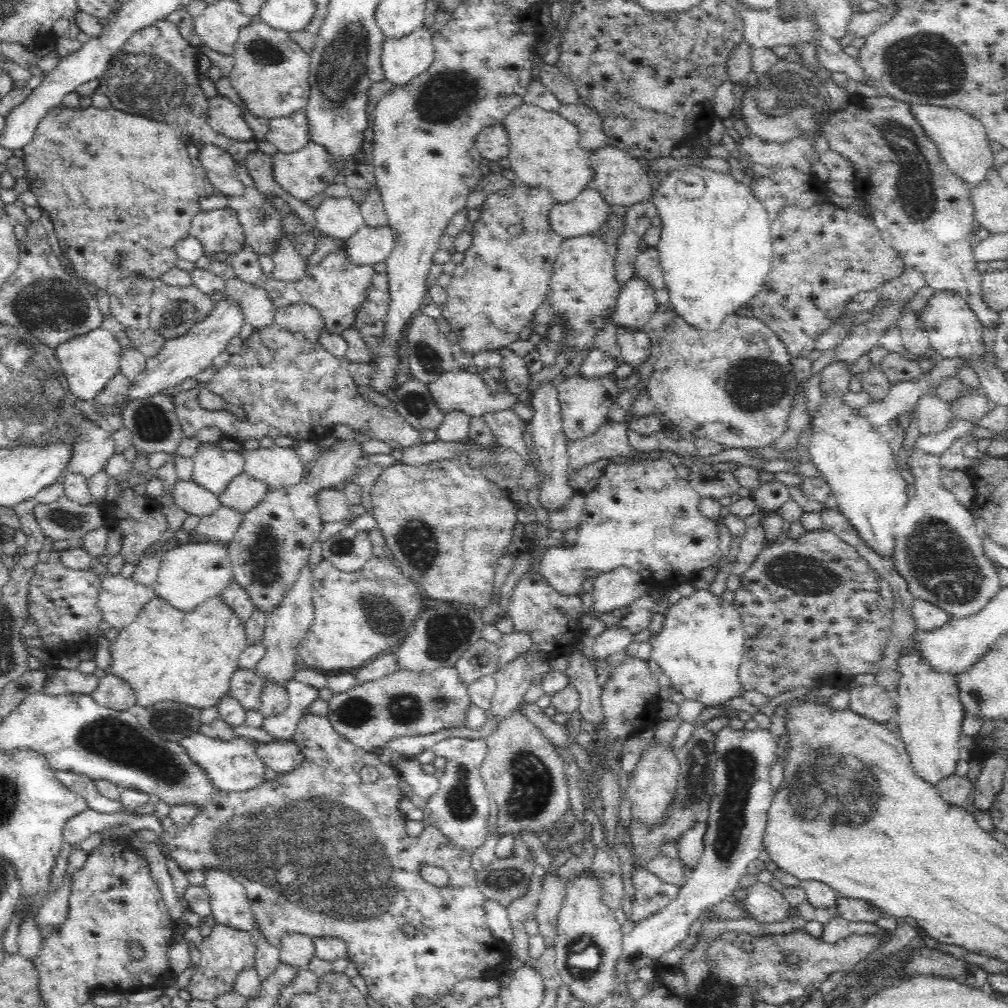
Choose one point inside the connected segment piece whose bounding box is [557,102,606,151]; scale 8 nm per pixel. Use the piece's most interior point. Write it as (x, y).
(586, 119)

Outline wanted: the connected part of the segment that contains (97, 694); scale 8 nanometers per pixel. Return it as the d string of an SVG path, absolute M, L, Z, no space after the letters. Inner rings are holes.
M110 673L100 678L100 686L91 694L98 703L113 707L114 710L129 710L138 702L136 691L128 681Z

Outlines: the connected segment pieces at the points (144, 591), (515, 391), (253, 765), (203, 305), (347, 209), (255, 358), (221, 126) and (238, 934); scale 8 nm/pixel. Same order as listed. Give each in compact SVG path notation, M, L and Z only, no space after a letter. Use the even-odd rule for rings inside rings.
M120 572L100 576L96 607L102 620L117 631L134 622L139 610L155 596L155 590L125 578Z
M503 347L499 351L505 356L501 369L504 378L509 383L507 387L515 403L528 404L530 408L534 407L533 394L530 392L531 374L528 371L524 357L514 354L510 349Z
M192 732L182 736L176 743L188 755L186 759L190 759L194 766L202 769L202 773L206 774L215 788L238 792L238 790L248 790L248 788L256 786L258 782L262 782L264 779L264 768L266 766L254 753L254 741L234 737L230 742L224 742L210 738L200 732Z
M192 281L188 286L158 284L158 288L151 294L152 310L149 314L149 327L165 339L180 338L208 318L215 309L215 304L216 302Z
M325 196L314 209L316 227L324 235L338 239L349 239L364 225L359 203L351 197Z
M308 302L288 303L286 306L276 308L274 320L266 326L255 328L249 338L243 338L243 344L238 354L231 354L229 361L217 370L211 380L199 383L188 391L179 390L173 397L177 414L182 423L186 437L193 438L205 427L216 426L225 437L235 438L238 442L250 438L262 439L278 436L290 437L294 440L320 440L331 434L332 428L337 424L351 426L360 430L361 434L372 439L384 441L394 451L404 452L412 446L422 446L422 436L392 407L380 407L371 400L364 400L356 388L356 382L350 375L348 362L345 357L334 356L321 343L321 334L326 330L325 322L317 306ZM202 388L212 390L222 397L226 403L241 407L246 418L234 416L226 410L208 411L201 408L198 395Z
M220 94L209 101L207 119L214 130L230 138L250 140L254 136L252 127L243 117L241 106L236 106L235 102Z
M216 925L212 929L212 933L203 940L200 950L201 962L195 967L196 972L192 974L186 987L194 1000L214 1002L218 996L222 996L226 992L236 992L236 981L240 973L255 970L258 947L256 947L251 933Z

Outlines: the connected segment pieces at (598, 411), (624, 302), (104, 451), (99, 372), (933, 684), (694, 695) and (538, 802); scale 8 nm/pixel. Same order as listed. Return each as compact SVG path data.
M578 370L576 374L567 376L558 385L562 419L564 424L563 433L570 440L585 438L594 434L600 426L610 421L610 408L614 406L616 398L620 396L618 378L614 373L602 375L588 375L585 371Z
M634 274L620 288L611 320L615 324L643 328L657 308L656 288L653 288L651 280Z
M83 423L86 434L77 444L74 460L70 462L70 472L80 472L86 477L93 476L105 470L108 460L115 456L113 432L102 429L98 425Z
M100 327L71 338L54 349L55 364L58 364L59 372L66 379L67 388L75 400L96 399L108 380L117 372L121 372L119 367L120 348L112 332Z
M914 634L902 650L898 650L894 664L899 737L904 741L917 775L937 785L939 780L954 772L959 761L958 740L967 715L961 699L959 673L956 670L937 670L925 657L924 646Z
M697 590L695 595L669 604L664 626L652 639L651 659L655 660L672 680L672 690L682 692L686 699L703 702L706 707L709 707L724 704L731 698L742 696L746 692L739 673L745 653L745 628L741 614L733 603L724 602L721 597L713 595L710 591Z
M515 707L504 719L497 723L496 730L486 738L487 753L482 763L480 774L489 797L498 807L497 824L499 834L517 836L523 829L535 834L546 831L566 810L568 810L568 781L564 771L564 761L549 741L550 735L545 734L525 714L521 707Z

